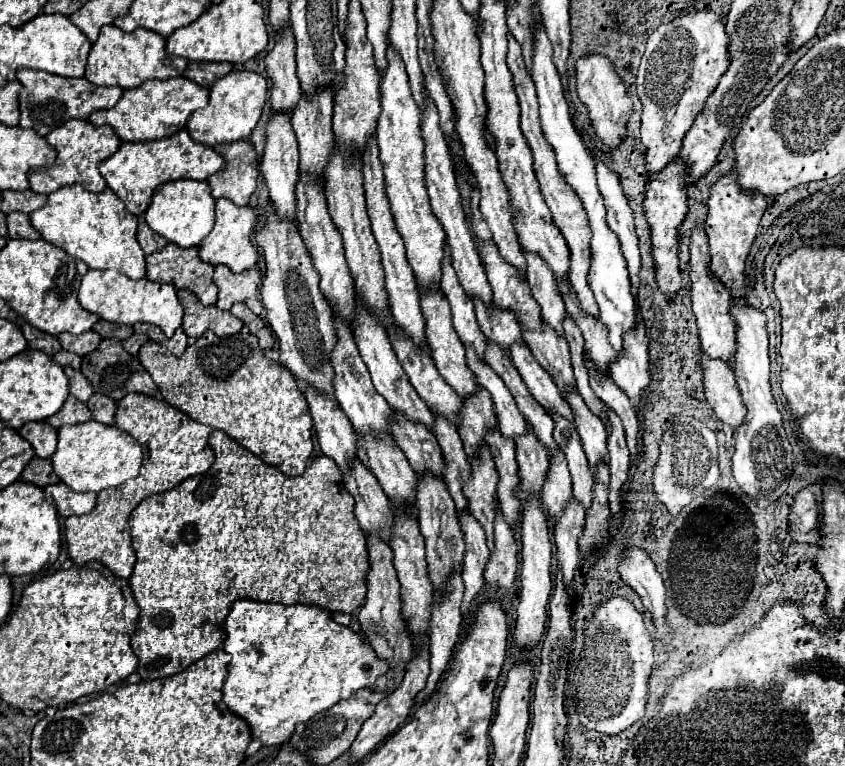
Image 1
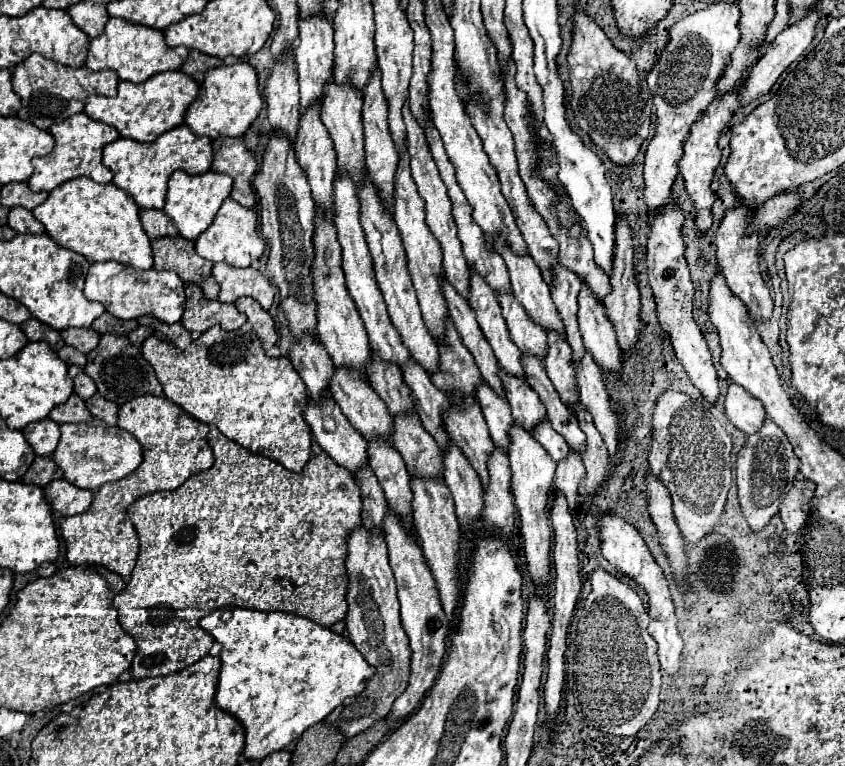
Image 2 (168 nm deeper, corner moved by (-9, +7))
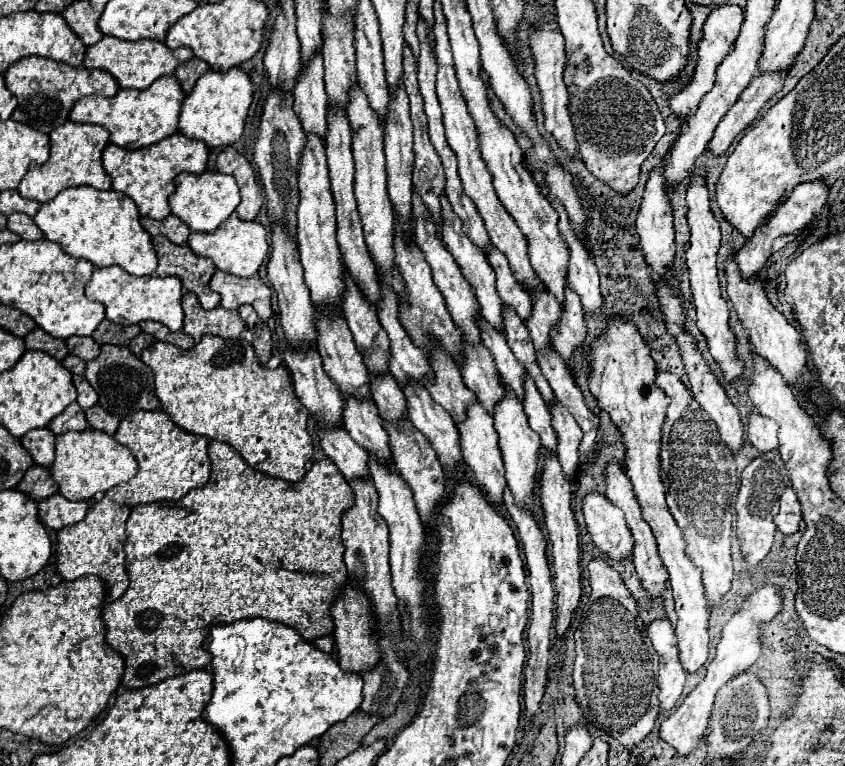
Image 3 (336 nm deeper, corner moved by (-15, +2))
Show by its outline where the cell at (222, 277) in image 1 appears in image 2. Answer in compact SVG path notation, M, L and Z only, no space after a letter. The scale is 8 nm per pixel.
M226 262L214 264L212 274L220 284L220 302L236 302L240 296L252 296L260 302L264 310L272 306L274 300L274 286L270 284L268 276L252 266L248 268L234 268Z

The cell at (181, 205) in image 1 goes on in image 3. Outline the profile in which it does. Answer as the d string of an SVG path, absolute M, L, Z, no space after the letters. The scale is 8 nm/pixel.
M204 171L200 175L192 175L192 173L180 173L174 179L176 185L176 193L170 197L170 207L172 213L176 217L180 217L190 231L200 231L200 233L210 233L214 231L222 221L226 221L234 209L240 203L240 193L236 189L236 181L234 177L222 175L218 171Z

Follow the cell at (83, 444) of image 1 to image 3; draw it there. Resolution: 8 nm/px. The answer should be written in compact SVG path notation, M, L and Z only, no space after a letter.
M84 429L56 437L56 459L50 465L50 475L58 483L58 493L68 501L88 501L98 491L108 491L136 475L136 459L132 451L114 437L96 429Z

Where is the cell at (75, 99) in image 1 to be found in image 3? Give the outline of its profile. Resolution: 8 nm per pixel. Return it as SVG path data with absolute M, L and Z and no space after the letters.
M24 57L12 63L4 75L6 87L18 99L18 107L12 113L14 121L26 123L36 131L50 133L52 129L64 125L68 121L68 113L72 105L86 95L104 95L112 97L118 91L116 79L100 69L86 69L86 67L72 67L68 63L58 63L46 57Z

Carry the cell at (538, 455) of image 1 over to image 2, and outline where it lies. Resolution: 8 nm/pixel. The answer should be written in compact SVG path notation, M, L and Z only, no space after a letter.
M502 372L502 384L508 394L506 400L512 408L514 422L520 424L526 432L534 434L534 428L546 418L546 408L542 408L538 394L528 384L522 384L522 380L514 380L514 376L508 372Z

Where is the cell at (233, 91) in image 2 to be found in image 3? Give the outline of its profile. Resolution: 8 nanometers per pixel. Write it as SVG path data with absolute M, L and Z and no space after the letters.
M232 67L226 73L206 71L196 81L192 93L186 95L186 99L182 101L178 131L190 139L204 141L208 147L232 145L242 137L250 103L252 103L252 81L240 67Z

